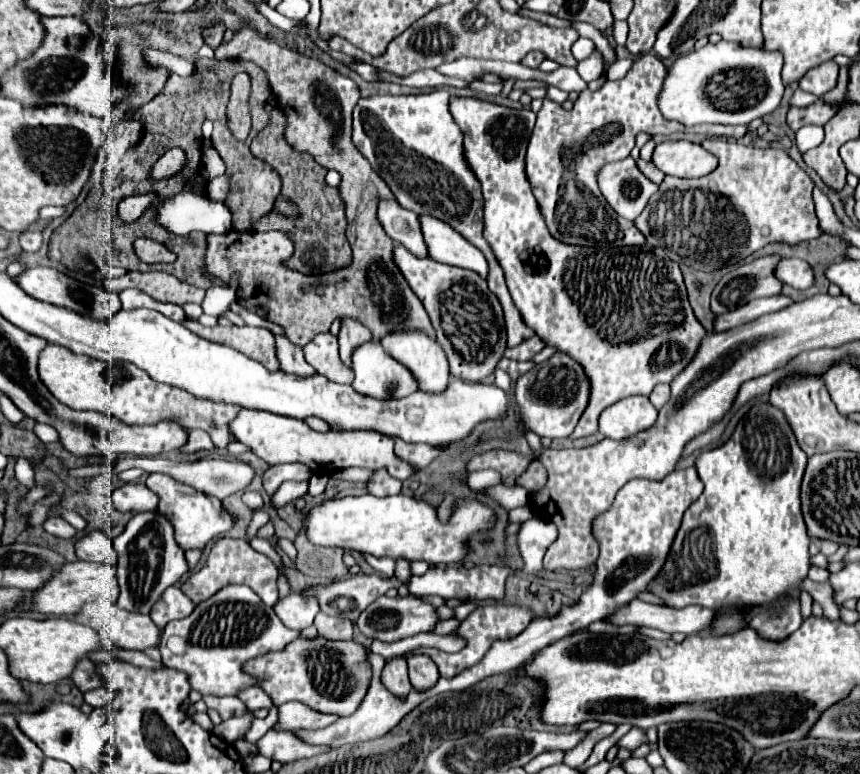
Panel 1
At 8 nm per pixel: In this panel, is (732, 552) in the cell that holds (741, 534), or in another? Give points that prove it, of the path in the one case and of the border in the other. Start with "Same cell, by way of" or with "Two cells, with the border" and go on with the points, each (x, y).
Same cell, by way of (738, 544)

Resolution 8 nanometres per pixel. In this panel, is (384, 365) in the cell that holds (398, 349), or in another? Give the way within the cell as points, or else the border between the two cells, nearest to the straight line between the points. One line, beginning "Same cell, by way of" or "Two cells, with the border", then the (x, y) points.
Two cells, with the border (380, 343), (383, 349), (395, 361), (398, 361), (411, 372), (411, 377), (414, 377), (417, 385), (417, 391)

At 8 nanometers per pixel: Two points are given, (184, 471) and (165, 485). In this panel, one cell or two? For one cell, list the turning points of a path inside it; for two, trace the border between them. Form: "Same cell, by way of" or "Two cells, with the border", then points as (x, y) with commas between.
Two cells, with the border (150, 474), (169, 474), (172, 478), (196, 487), (196, 490), (201, 490), (220, 500)

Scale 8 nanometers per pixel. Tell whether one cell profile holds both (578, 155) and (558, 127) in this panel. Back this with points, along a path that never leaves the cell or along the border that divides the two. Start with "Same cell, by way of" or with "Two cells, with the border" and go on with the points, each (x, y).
Same cell, by way of (570, 139)

